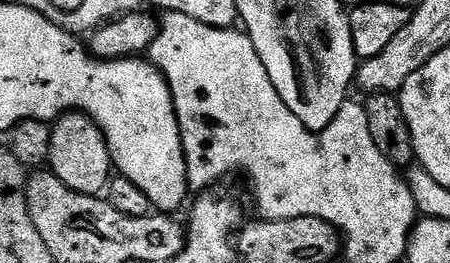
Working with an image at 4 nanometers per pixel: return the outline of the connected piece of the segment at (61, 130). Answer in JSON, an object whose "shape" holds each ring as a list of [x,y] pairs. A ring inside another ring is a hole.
{"shape":[[[79,112],[61,114],[52,126],[50,136],[50,156],[47,160],[50,172],[79,194],[90,194],[100,196],[108,189],[108,183],[114,174],[112,164],[112,153],[108,150],[106,140],[94,124],[92,118],[87,118]]]}

